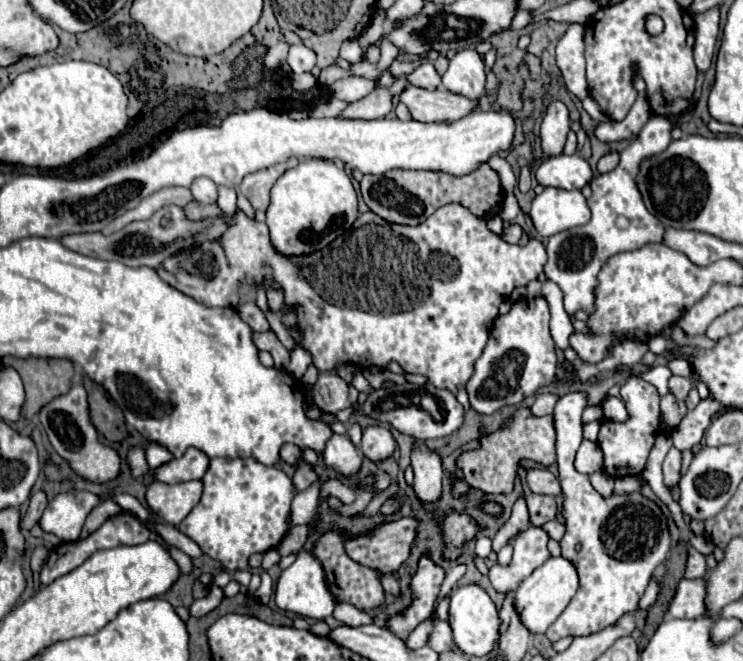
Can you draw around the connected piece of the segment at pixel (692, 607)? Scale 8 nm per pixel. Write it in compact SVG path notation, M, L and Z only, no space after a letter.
M682 578L676 586L676 594L668 606L672 618L698 618L704 614L704 580Z

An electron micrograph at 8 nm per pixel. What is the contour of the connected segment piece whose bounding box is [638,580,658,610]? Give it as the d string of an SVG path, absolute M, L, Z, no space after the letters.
M652 580L652 582L648 584L648 588L646 588L644 596L642 596L642 598L640 598L640 602L638 602L638 610L646 610L646 608L656 600L656 596L658 596L658 582L656 582L656 580Z

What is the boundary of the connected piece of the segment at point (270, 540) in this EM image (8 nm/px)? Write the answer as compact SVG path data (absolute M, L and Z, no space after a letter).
M212 458L202 484L204 492L200 502L182 520L178 530L192 538L226 570L246 570L252 554L278 548L282 538L290 532L290 504L296 496L296 486L284 470L264 466L256 458Z

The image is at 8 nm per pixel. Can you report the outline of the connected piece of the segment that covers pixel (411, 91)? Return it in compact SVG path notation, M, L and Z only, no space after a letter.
M408 86L400 100L408 106L410 116L420 122L460 120L460 116L466 116L478 104L478 100L468 100L448 90L424 90L416 86Z

